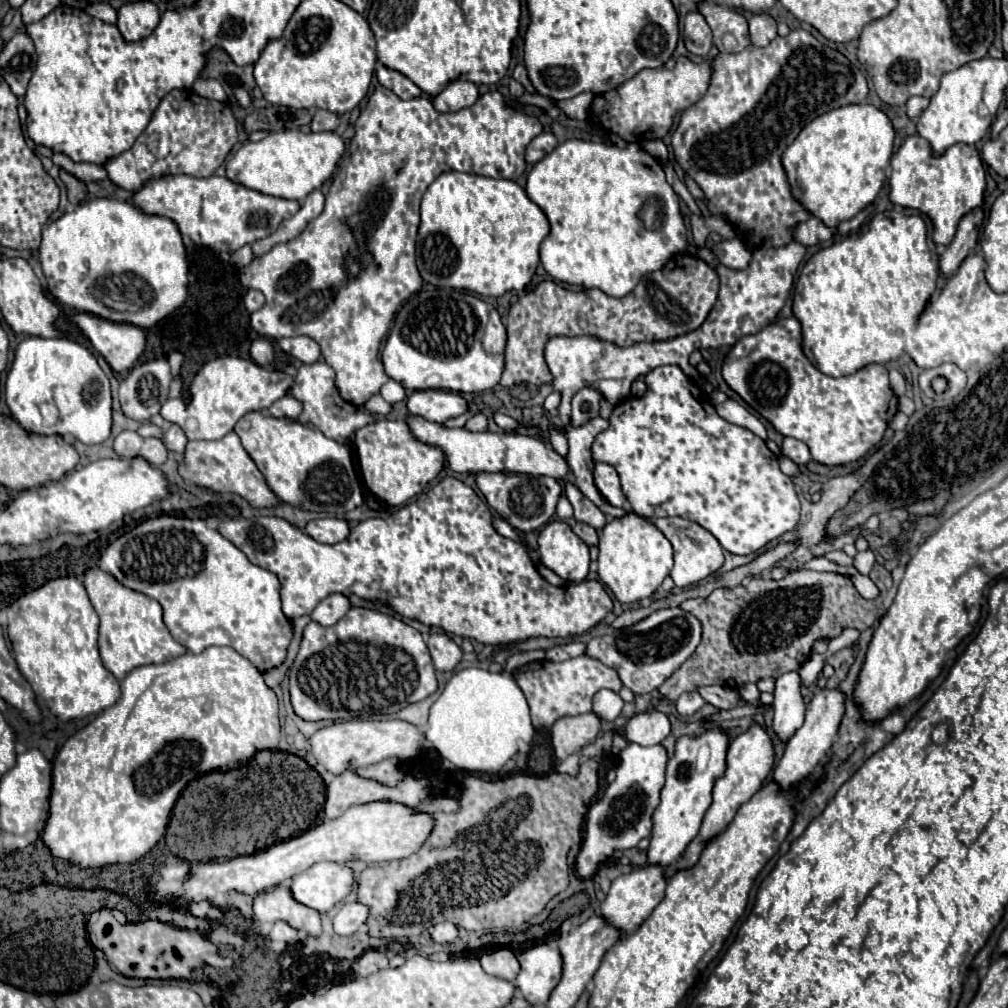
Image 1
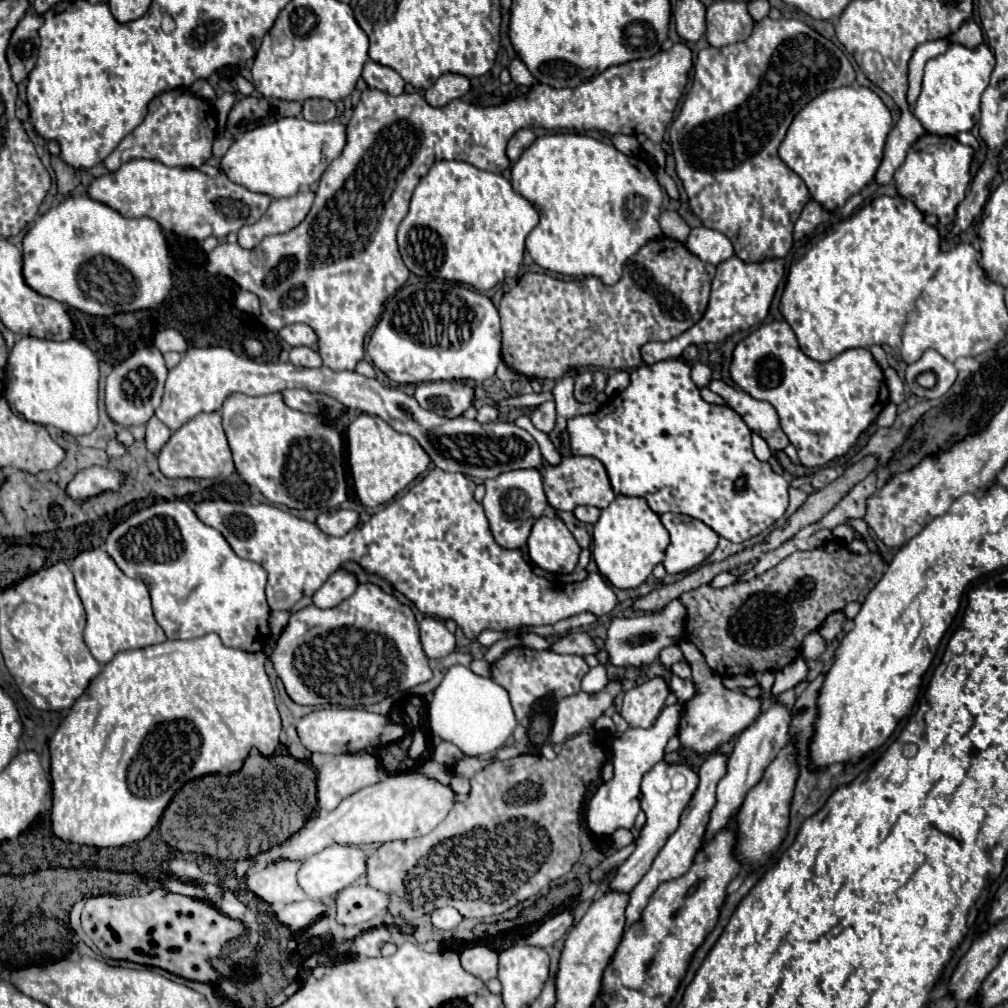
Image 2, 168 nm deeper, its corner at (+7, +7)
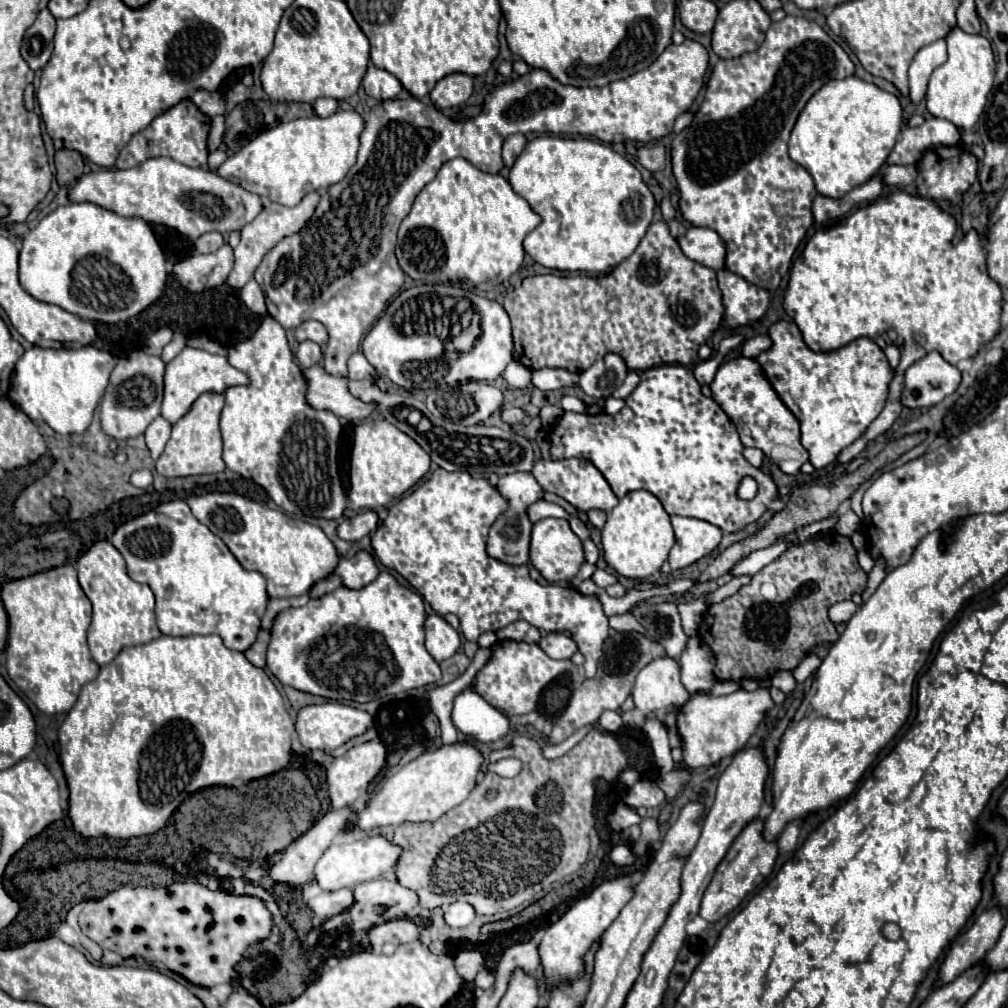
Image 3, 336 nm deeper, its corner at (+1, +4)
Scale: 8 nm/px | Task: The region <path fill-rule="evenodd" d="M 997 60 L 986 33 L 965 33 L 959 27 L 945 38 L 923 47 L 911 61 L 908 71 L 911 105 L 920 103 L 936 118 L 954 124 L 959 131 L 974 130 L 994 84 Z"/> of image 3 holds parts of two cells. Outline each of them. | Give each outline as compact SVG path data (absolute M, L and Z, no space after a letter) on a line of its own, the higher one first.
M959 27L945 37L947 60L931 74L923 107L936 118L954 124L959 131L974 130L994 84L997 60L986 33L965 33Z
M945 38L923 47L911 61L908 71L909 97L911 105L924 103L927 86L935 67L947 60L947 43Z

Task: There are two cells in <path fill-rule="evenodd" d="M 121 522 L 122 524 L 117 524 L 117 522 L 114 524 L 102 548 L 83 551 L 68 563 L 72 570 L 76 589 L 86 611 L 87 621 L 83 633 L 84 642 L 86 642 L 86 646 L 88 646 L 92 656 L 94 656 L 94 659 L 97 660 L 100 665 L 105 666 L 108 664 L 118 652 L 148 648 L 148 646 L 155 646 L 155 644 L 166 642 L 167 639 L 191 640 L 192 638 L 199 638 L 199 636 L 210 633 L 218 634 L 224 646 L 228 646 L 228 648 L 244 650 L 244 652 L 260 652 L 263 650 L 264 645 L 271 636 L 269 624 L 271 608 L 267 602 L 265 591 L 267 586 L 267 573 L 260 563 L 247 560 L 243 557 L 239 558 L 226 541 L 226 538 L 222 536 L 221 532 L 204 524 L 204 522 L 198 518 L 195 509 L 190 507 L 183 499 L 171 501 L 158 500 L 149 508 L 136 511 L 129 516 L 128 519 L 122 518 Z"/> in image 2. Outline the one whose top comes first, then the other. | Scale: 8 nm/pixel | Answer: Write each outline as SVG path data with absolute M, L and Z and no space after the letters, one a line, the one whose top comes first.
M183 499L177 500L158 500L155 504L149 508L136 511L128 519L122 518L122 524L114 524L113 529L106 542L103 543L102 549L109 554L110 558L114 560L116 566L130 578L136 580L140 579L148 587L149 594L151 596L151 605L156 622L160 625L160 628L164 630L168 640L191 640L192 638L199 638L206 634L215 633L224 643L224 646L228 648L234 648L237 650L244 650L244 652L260 652L265 647L267 640L271 636L269 618L271 614L270 605L267 602L267 596L265 588L267 586L267 573L264 568L256 561L247 560L245 558L239 558L238 555L232 550L230 544L226 541L226 538L222 536L221 532L218 532L215 528L204 524L193 507L187 504Z
M104 549L83 551L68 564L86 611L84 642L100 665L108 664L118 652L166 642L167 636L155 620L146 584L140 579L126 576Z

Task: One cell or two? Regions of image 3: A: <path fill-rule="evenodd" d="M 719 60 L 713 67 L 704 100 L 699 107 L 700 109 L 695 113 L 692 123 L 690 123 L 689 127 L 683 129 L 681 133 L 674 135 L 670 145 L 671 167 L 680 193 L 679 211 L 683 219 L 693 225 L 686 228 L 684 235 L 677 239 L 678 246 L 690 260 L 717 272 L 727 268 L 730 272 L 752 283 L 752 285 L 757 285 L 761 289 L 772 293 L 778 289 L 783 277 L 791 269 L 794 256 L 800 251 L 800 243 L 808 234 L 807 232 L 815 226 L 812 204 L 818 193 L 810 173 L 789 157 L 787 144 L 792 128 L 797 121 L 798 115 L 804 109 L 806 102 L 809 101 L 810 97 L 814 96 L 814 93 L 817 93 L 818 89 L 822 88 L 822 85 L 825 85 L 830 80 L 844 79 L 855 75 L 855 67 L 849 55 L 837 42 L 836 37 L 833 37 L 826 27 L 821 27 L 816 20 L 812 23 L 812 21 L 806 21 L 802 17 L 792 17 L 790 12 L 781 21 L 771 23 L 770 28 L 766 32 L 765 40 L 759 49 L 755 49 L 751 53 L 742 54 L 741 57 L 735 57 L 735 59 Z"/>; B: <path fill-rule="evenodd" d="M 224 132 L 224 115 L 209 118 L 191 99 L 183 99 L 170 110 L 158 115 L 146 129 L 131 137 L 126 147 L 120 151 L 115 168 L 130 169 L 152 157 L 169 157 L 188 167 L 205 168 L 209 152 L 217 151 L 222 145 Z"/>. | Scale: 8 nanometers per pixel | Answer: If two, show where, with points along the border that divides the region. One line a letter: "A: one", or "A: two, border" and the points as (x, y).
A: two, border (693, 226), (711, 228), (721, 238), (725, 246), (725, 267)
B: two, border (211, 118), (206, 137), (206, 145), (209, 151)

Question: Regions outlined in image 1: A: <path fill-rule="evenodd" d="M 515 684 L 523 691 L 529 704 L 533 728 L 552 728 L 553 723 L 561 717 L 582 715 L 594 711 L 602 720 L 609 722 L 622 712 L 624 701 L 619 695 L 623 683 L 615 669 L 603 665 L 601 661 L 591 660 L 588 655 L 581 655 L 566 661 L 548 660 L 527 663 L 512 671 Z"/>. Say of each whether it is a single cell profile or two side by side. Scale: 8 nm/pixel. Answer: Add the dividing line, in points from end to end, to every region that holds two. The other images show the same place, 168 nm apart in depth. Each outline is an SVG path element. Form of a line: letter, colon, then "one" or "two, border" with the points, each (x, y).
A: two, border (618, 692), (610, 688), (601, 688), (592, 697), (592, 709)

